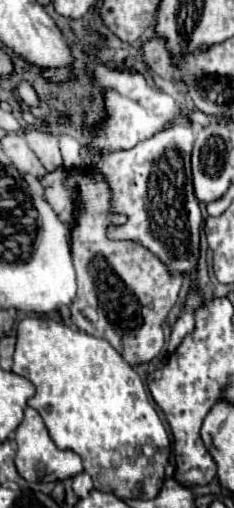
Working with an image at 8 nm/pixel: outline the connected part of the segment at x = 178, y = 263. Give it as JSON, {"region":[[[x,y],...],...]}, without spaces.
{"region":[[[176,116],[170,120],[160,132],[156,132],[152,138],[136,144],[132,150],[120,150],[114,154],[102,154],[100,162],[94,164],[94,174],[100,174],[110,192],[112,192],[112,202],[110,202],[110,212],[112,214],[124,214],[128,220],[124,224],[112,224],[108,226],[108,238],[110,240],[132,240],[150,250],[154,256],[158,256],[172,274],[182,274],[190,278],[190,290],[184,302],[184,312],[182,316],[174,322],[170,340],[168,340],[168,352],[174,352],[182,338],[194,330],[194,312],[204,306],[204,294],[198,284],[198,258],[200,258],[200,230],[202,230],[202,212],[200,204],[194,196],[194,184],[192,184],[192,172],[190,172],[190,154],[194,146],[194,132],[188,116]]]}

